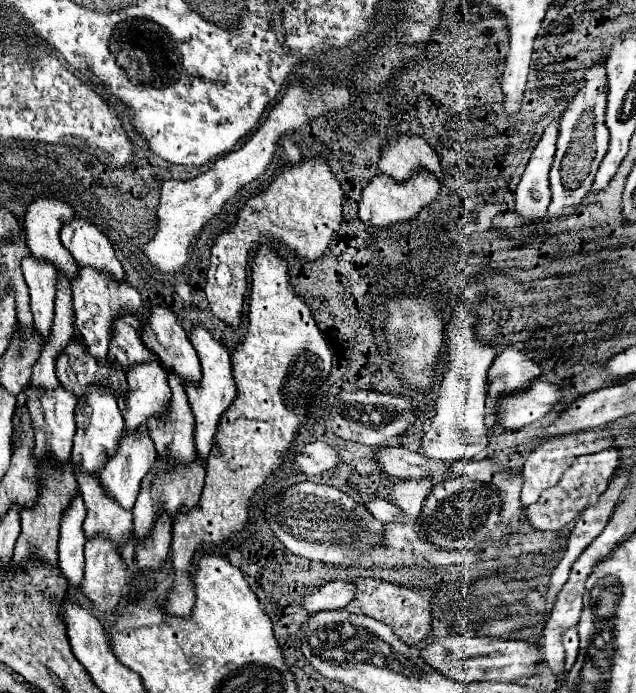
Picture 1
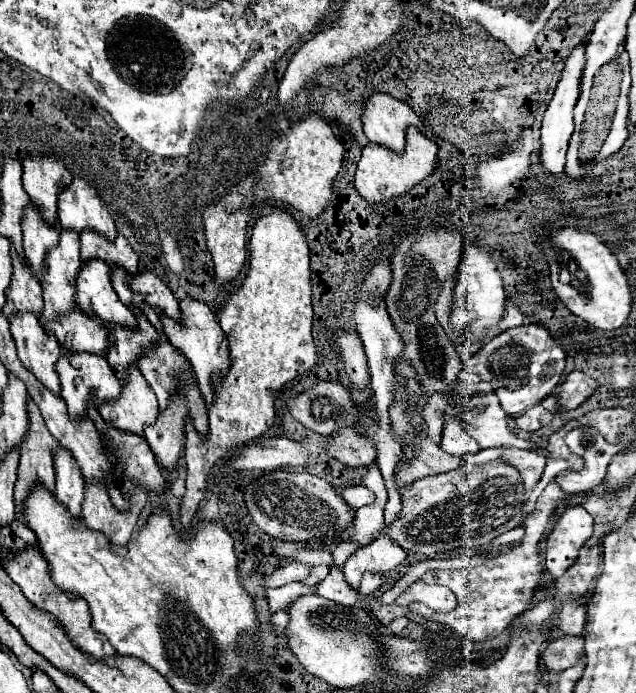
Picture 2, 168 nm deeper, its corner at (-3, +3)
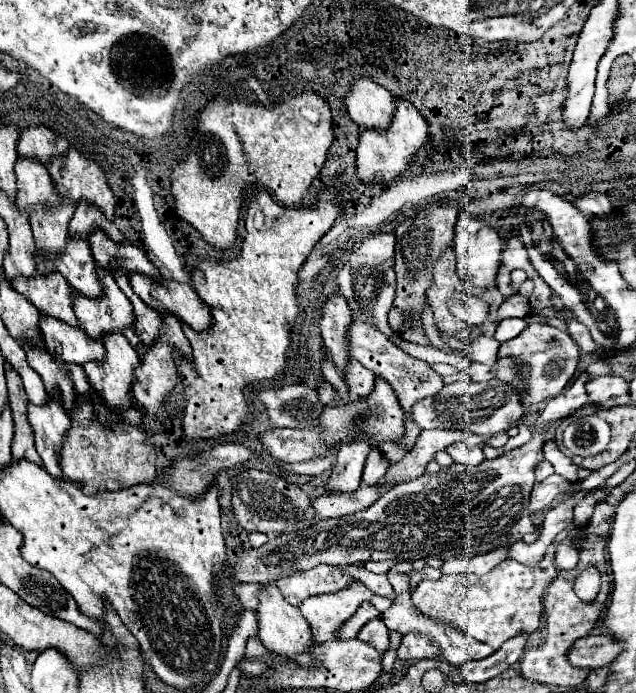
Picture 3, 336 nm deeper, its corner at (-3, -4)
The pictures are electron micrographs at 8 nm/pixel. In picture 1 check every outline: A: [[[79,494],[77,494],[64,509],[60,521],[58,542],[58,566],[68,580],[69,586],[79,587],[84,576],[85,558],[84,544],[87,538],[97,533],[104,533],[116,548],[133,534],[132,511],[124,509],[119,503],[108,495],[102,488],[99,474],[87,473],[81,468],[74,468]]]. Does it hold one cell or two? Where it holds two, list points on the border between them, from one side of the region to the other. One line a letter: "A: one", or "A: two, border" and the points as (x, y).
A: two, border (80, 493), (86, 509), (82, 524), (82, 530), (86, 538)

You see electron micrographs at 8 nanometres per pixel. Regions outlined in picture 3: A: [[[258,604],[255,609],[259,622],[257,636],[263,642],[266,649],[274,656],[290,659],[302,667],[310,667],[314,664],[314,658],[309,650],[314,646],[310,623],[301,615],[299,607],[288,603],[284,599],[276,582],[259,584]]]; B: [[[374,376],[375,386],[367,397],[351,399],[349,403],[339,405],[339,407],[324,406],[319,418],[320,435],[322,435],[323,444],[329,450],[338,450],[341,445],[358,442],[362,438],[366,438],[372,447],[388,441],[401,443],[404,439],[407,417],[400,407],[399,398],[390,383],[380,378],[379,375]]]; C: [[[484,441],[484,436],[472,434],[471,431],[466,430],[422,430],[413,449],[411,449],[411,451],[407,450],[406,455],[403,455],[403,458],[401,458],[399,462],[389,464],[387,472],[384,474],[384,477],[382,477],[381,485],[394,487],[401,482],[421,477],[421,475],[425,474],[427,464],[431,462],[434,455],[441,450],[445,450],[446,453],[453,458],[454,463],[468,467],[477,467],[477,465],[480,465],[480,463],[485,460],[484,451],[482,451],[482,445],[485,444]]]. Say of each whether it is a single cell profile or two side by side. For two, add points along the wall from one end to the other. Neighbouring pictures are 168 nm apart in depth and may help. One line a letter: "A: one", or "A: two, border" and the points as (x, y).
A: one
B: one
C: two, border (481, 445), (468, 441), (455, 441), (443, 449)

